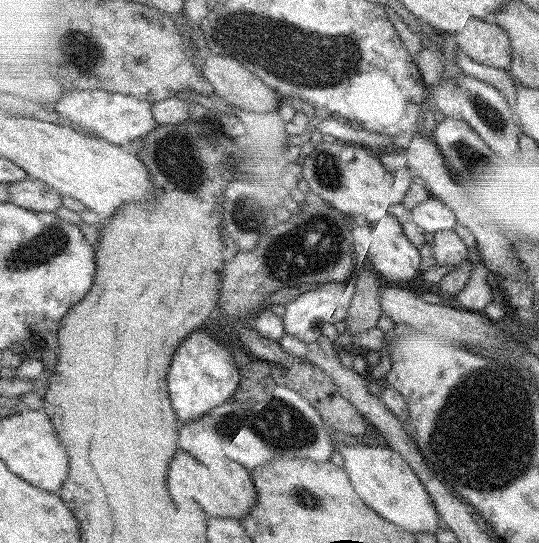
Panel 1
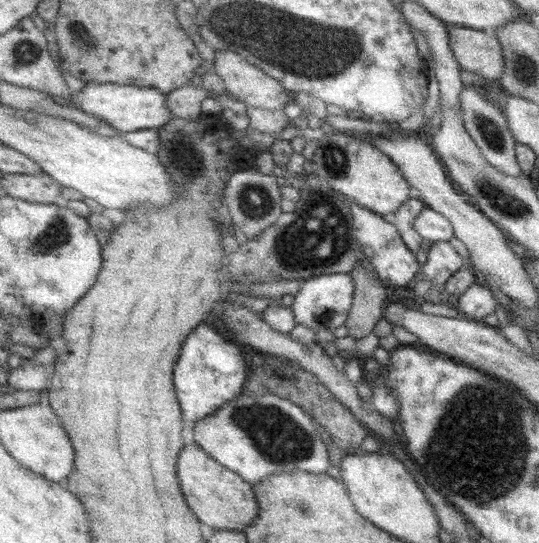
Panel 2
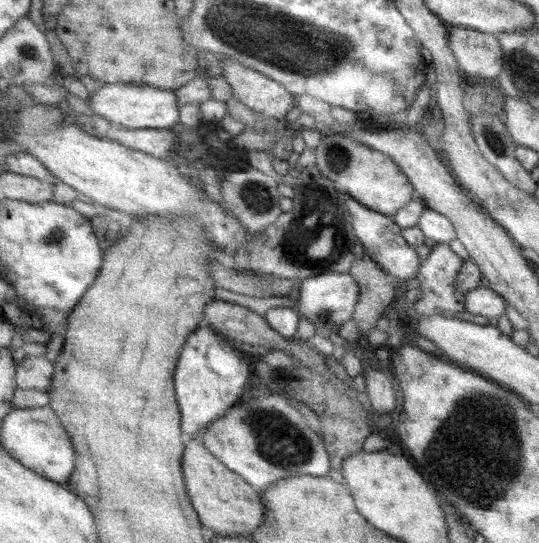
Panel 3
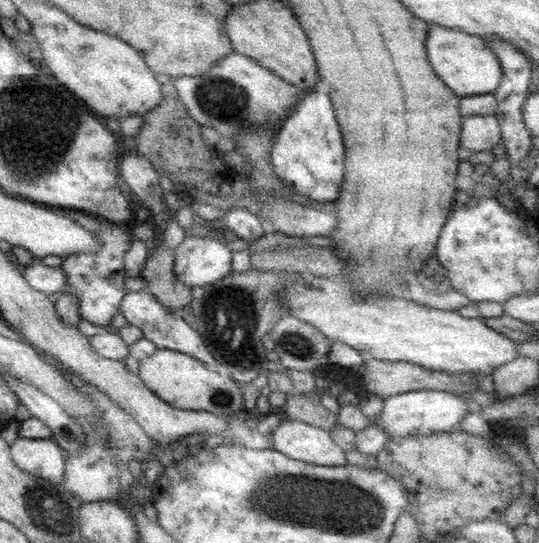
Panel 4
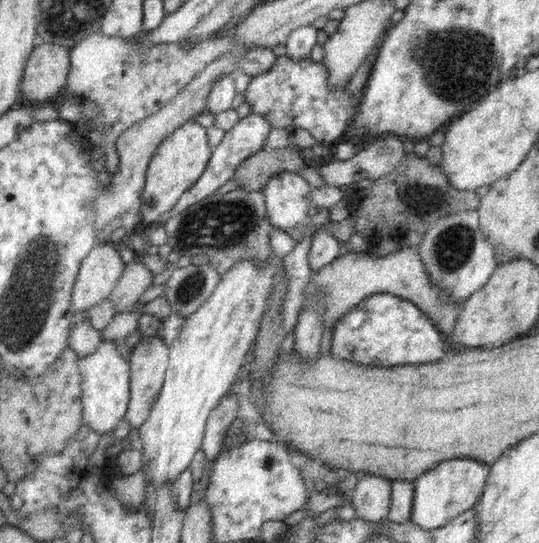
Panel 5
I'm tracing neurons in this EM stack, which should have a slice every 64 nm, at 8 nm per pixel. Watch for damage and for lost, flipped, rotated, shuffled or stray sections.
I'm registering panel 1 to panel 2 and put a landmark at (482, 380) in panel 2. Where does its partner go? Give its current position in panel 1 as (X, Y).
(487, 371)

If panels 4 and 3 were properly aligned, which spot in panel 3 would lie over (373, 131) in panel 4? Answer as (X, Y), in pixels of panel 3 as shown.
(143, 391)

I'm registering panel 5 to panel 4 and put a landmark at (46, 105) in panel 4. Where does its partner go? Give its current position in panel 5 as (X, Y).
(469, 77)

